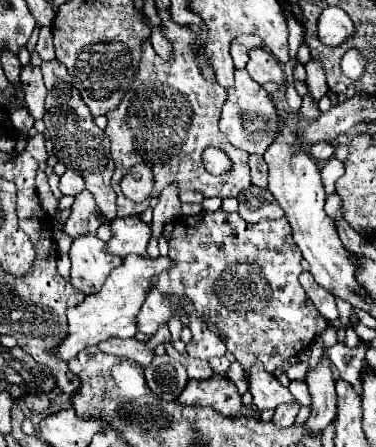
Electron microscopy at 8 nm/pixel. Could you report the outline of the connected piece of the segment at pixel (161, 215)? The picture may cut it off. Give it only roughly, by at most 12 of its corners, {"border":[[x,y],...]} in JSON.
{"border":[[168,184],[154,208],[148,256],[158,254],[162,226],[180,216],[180,188]]}

